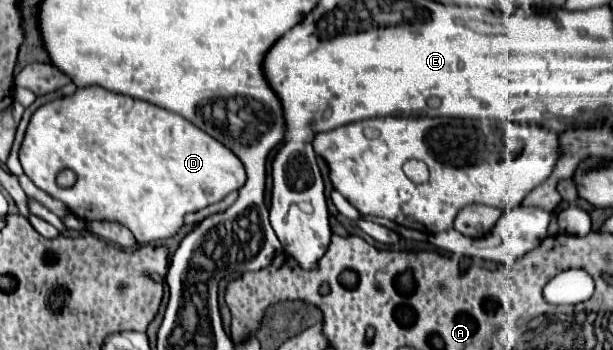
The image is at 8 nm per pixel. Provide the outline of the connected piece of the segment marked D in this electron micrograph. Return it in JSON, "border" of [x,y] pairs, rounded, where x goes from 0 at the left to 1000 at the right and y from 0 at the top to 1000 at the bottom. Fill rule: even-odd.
{"border":[[[134,249],[124,254],[121,271],[95,277],[65,306],[42,369],[33,420],[33,466],[39,494],[65,540],[108,580],[134,631],[192,631],[219,666],[228,700],[281,677],[297,649],[303,609],[356,580],[375,546],[388,546],[401,517],[392,454],[359,403],[313,363],[307,340],[251,306],[241,289],[183,266],[166,249]],[[101,483],[117,483],[127,500],[121,534],[98,540],[91,529],[91,500]]]}

